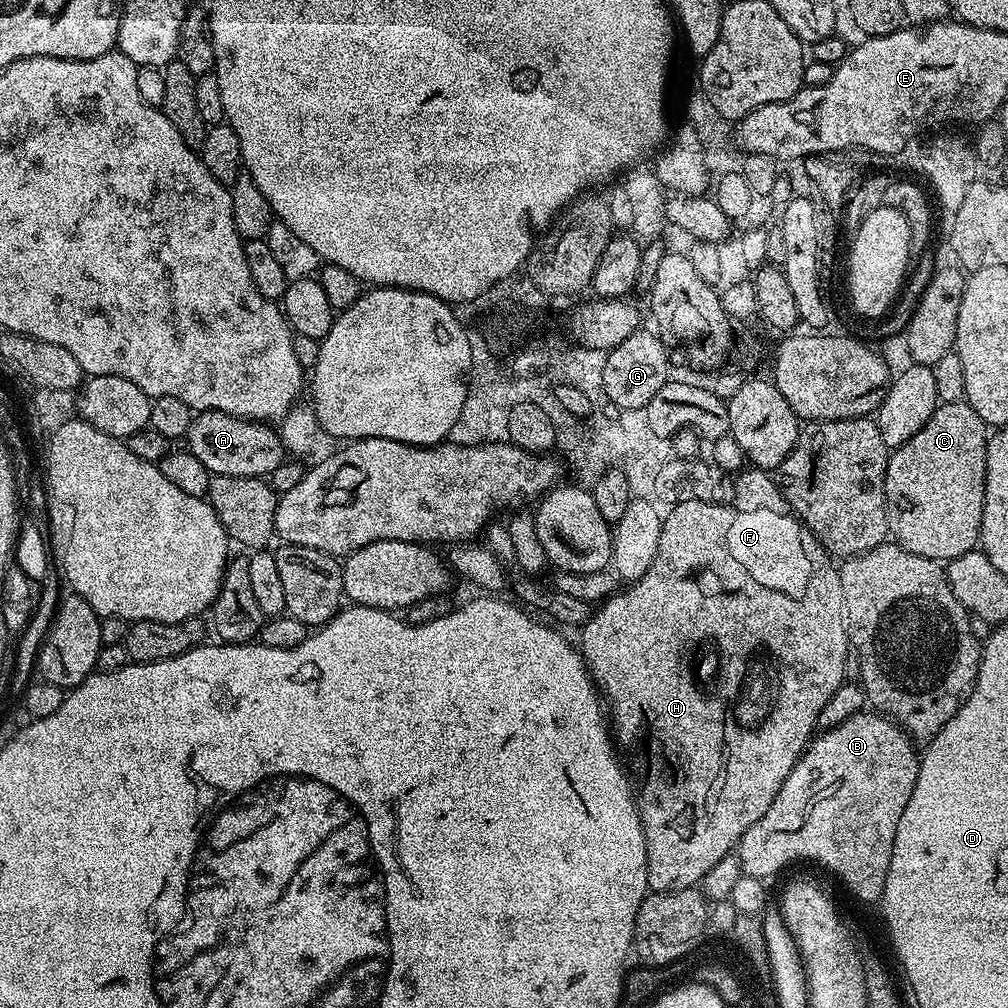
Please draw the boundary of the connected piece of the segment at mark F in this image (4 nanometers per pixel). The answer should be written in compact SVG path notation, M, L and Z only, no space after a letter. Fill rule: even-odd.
M728 504L725 512L731 516L728 532L725 532L725 546L728 556L736 558L754 578L760 578L772 586L798 590L808 578L808 560L802 552L801 537L803 525L791 513L774 510L738 511L734 504Z

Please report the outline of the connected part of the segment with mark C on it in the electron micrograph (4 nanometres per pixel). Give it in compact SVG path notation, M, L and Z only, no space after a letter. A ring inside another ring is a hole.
M967 402L940 404L930 422L889 455L884 479L888 531L901 548L947 562L979 545L989 435L989 425Z

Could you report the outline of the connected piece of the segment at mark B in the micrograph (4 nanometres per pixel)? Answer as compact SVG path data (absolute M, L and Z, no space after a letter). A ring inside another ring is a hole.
M875 710L856 712L852 717L846 718L840 725L825 728L819 734L813 735L808 742L808 747L800 755L800 761L796 763L794 770L790 770L786 782L782 782L782 790L778 790L774 802L770 802L770 810L766 810L766 814L762 814L762 818L758 818L758 822L754 822L754 826L750 826L742 834L738 845L741 869L750 876L761 878L774 876L776 878L781 875L786 862L793 865L797 862L815 862L821 869L827 870L829 868L841 880L841 885L844 888L853 889L858 898L862 895L868 895L870 898L876 892L881 892L886 882L886 874L890 870L890 854L894 850L894 834L898 834L898 821L902 819L902 810L906 810L906 802L910 802L910 794L914 794L914 782L918 782L920 756L918 755L918 748L916 752L915 747L917 748L917 745L912 737L900 725L889 720L886 716L881 716Z

